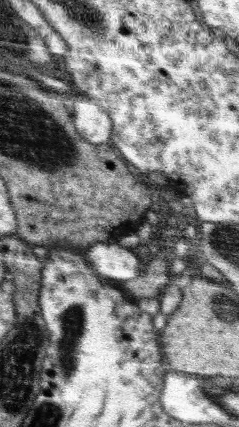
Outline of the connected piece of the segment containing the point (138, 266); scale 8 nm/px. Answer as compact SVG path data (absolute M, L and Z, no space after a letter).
M94 243L86 251L85 259L100 277L117 284L135 279L144 268L135 250L116 243Z

